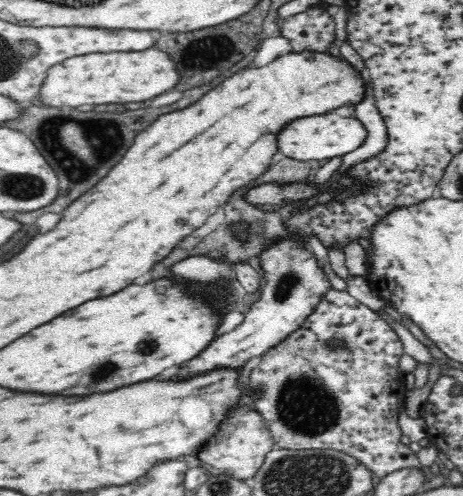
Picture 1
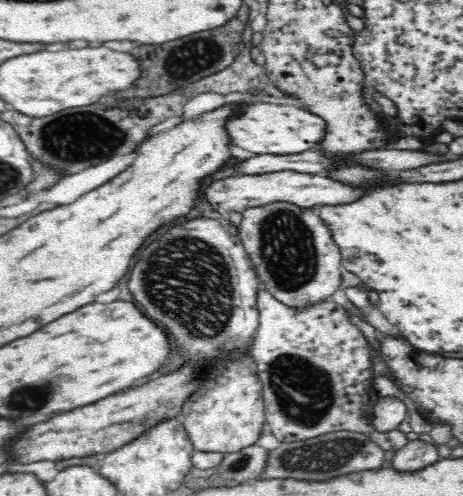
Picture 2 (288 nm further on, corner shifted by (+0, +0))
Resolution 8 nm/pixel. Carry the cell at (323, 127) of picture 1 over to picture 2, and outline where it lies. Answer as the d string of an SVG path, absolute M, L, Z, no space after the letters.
M250 100L244 110L246 112L242 112L242 116L236 116L230 124L226 124L226 130L236 146L254 154L300 154L316 148L326 136L326 120L304 108Z

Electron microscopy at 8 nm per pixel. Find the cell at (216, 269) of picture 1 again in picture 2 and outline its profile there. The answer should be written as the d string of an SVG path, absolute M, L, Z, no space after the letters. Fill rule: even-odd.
M190 220L184 228L174 228L168 232L158 232L152 242L142 248L138 254L138 260L134 262L134 268L130 268L130 292L134 296L134 302L140 304L140 308L156 322L166 328L166 332L174 338L176 346L182 348L182 354L188 356L186 360L206 360L210 362L212 370L208 378L204 380L204 386L198 388L194 396L186 402L186 406L180 412L180 422L192 442L192 448L196 452L214 452L214 454L236 454L244 452L246 448L252 448L258 438L264 434L266 424L266 402L264 402L264 390L262 382L256 372L256 362L250 358L250 348L254 334L258 330L260 312L256 306L256 290L260 286L260 280L254 272L254 264L250 262L240 232L230 220ZM246 350L248 354L240 356L232 364L218 364L216 358L226 352Z

